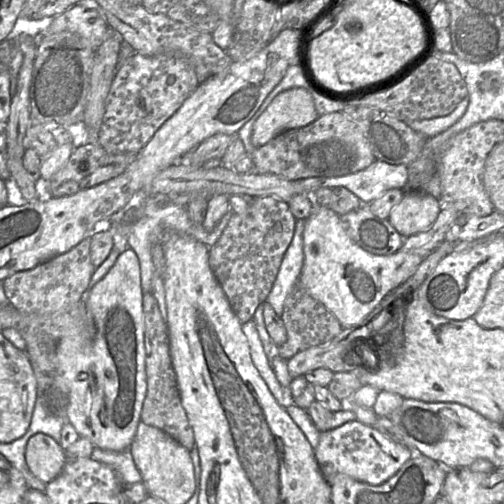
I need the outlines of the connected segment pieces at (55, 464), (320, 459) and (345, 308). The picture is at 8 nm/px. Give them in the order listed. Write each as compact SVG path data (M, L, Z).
M37 433L26 444L25 460L33 476L47 484L65 465L64 449L50 436Z
M353 420L320 432L314 454L322 475L330 485L339 475L346 475L370 485L380 485L394 476L413 456L413 449L389 439L373 426Z
M313 204L313 212L306 219L303 232L304 260L298 285L314 299L321 302L338 320L342 329L360 324L393 289L411 277L426 258L422 255L399 250L394 254L380 256L363 250L354 243L340 221L340 216L326 206Z

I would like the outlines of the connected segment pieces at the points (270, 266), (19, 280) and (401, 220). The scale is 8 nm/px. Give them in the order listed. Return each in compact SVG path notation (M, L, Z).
M273 196L256 197L247 212L232 213L218 241L209 247L210 268L241 323L252 320L257 307L266 301L292 241L295 224L287 202Z
M87 236L68 252L6 277L2 281L3 290L10 304L26 313L51 314L69 309L82 300L96 269L91 262L90 245L91 236Z
M404 190L401 201L387 218L403 237L428 230L440 212L440 200L420 190Z

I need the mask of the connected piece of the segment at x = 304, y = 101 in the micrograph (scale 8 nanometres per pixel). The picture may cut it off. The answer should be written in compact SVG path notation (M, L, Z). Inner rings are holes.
M304 88L279 93L256 120L251 142L260 147L277 135L304 127L318 118L313 98Z

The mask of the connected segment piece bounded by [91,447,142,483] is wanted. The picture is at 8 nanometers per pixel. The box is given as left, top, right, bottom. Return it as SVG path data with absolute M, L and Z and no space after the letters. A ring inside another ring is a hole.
M94 447L91 458L111 467L123 483L142 481L141 473L134 462L130 449L112 451Z

